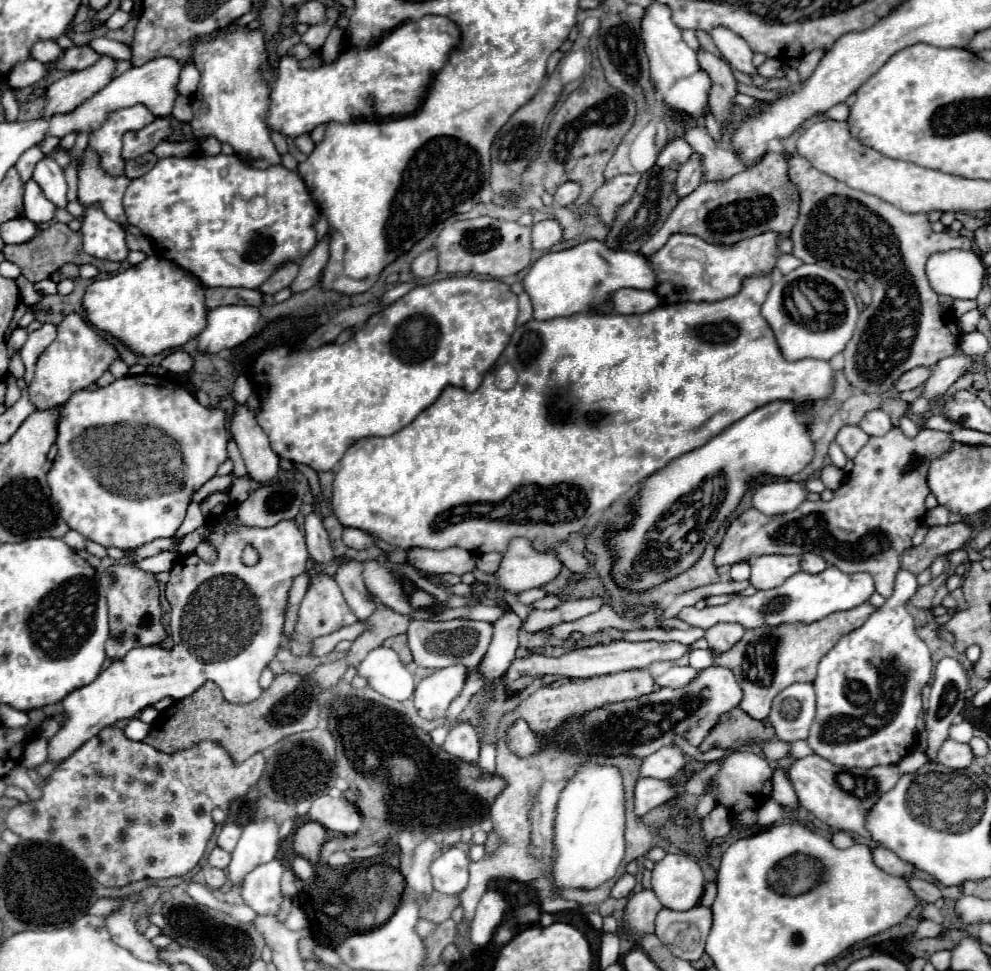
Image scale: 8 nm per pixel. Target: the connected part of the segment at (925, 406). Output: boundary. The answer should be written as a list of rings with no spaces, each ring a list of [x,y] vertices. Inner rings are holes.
[[[956,352],[952,356],[946,356],[942,360],[938,360],[934,366],[932,366],[932,374],[930,378],[926,380],[926,388],[924,388],[924,394],[912,404],[912,410],[916,414],[924,414],[930,410],[930,402],[938,396],[942,396],[948,386],[952,386],[968,368],[972,366],[972,358],[962,354],[962,352]]]

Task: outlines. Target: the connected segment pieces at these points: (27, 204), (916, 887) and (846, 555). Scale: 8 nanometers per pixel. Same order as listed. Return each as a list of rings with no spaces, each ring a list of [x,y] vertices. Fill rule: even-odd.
[[[28,180],[24,186],[24,216],[36,224],[50,222],[54,218],[56,206],[44,196],[40,186],[34,180]]]
[[[912,878],[912,880],[910,880],[910,888],[916,892],[916,896],[918,896],[922,902],[936,902],[938,898],[942,898],[942,892],[938,890],[938,886],[932,884],[932,882],[928,882],[928,880]]]
[[[892,428],[884,436],[870,436],[868,444],[854,458],[854,468],[850,476],[842,482],[838,490],[834,490],[834,498],[830,502],[806,500],[796,512],[778,514],[778,516],[764,516],[756,508],[748,508],[742,516],[732,520],[732,524],[728,526],[724,540],[716,550],[714,564],[716,566],[736,564],[744,558],[762,556],[762,554],[802,556],[806,552],[814,552],[822,556],[828,564],[840,568],[842,572],[870,572],[876,584],[876,592],[888,598],[894,588],[896,572],[900,570],[900,554],[912,546],[914,530],[920,526],[926,514],[924,500],[930,494],[930,488],[926,484],[928,466],[934,458],[940,458],[944,452],[948,452],[952,444],[954,440],[950,432],[930,429],[920,430],[914,438],[906,438],[898,428]]]

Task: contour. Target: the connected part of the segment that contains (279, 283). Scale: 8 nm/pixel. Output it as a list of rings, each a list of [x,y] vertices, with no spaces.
[[[288,262],[288,264],[284,264],[284,266],[280,266],[258,290],[264,292],[264,294],[276,294],[276,292],[280,292],[282,288],[290,286],[290,284],[294,282],[296,274],[298,274],[298,264],[296,264],[296,262]]]

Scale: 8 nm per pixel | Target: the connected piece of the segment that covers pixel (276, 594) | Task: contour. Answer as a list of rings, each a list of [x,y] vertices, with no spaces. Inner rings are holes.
[[[228,506],[220,516],[210,520],[210,534],[206,542],[218,552],[214,564],[208,564],[196,554],[190,554],[184,560],[176,560],[170,570],[170,580],[166,584],[166,600],[172,606],[170,634],[174,638],[174,648],[132,648],[124,658],[114,660],[106,670],[102,670],[94,682],[70,692],[62,700],[66,722],[60,732],[48,742],[48,760],[60,762],[72,752],[76,752],[92,736],[96,736],[102,728],[112,726],[122,718],[134,718],[142,708],[152,706],[164,698],[182,700],[202,688],[208,680],[218,684],[224,692],[224,698],[232,704],[246,704],[260,696],[260,674],[284,642],[282,626],[288,604],[288,590],[292,586],[292,580],[306,572],[306,562],[310,560],[304,536],[294,520],[282,520],[282,528],[244,526],[236,518],[236,506]],[[248,544],[254,544],[256,550],[260,550],[260,562],[256,566],[242,564],[242,550]]]

